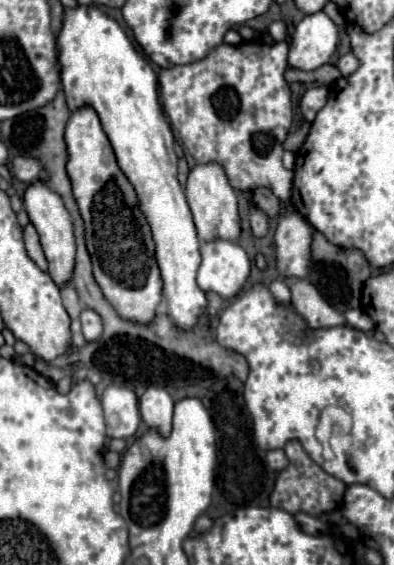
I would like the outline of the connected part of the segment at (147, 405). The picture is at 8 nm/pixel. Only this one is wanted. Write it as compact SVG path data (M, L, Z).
M147 388L139 398L139 410L149 428L157 428L161 434L169 432L173 416L173 398L163 388Z

